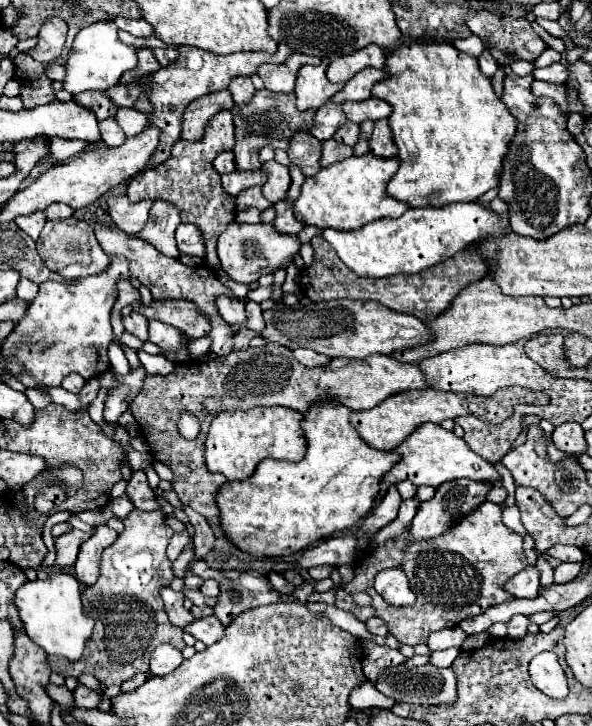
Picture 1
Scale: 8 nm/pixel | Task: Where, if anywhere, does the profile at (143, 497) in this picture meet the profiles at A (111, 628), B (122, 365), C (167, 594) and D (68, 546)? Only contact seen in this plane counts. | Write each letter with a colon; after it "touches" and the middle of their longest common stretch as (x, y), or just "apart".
A: touches (148, 510)
B: apart
C: apart
D: apart

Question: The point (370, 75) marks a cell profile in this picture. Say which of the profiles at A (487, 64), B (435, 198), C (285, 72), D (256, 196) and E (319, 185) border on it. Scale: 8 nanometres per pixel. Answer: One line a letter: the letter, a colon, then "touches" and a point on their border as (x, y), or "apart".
A: apart
B: touches (379, 81)
C: apart
D: apart
E: apart

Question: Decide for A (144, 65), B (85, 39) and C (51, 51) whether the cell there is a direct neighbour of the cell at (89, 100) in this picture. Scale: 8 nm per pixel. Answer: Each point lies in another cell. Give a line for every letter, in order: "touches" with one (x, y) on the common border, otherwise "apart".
A: apart
B: touches (90, 90)
C: apart

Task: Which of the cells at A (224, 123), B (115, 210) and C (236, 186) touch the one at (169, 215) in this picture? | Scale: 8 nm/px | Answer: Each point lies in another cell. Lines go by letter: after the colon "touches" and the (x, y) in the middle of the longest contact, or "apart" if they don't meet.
A: touches (171, 203)
B: touches (145, 222)
C: apart

